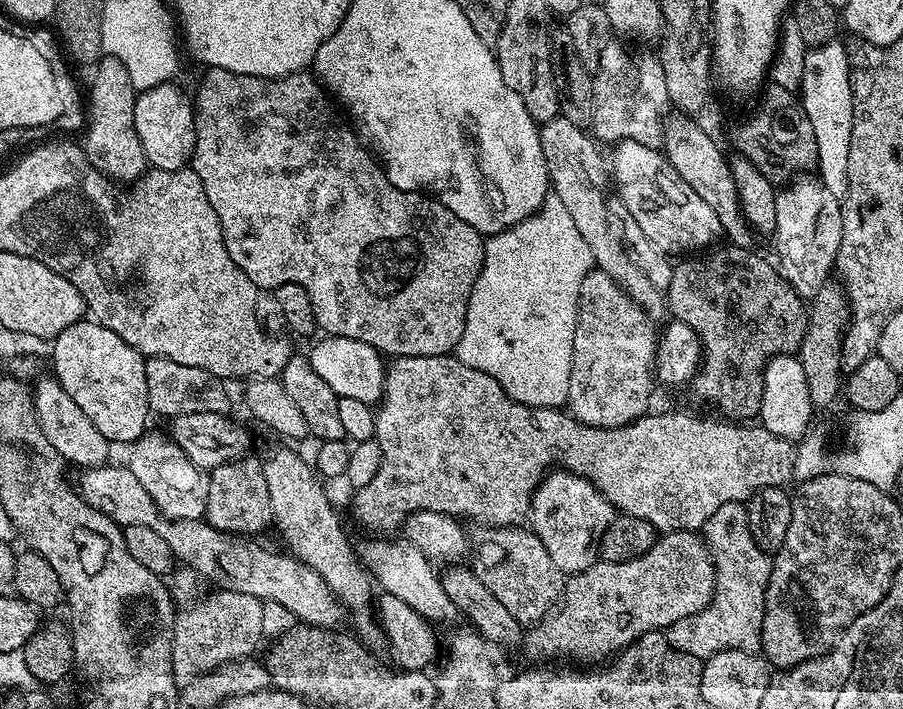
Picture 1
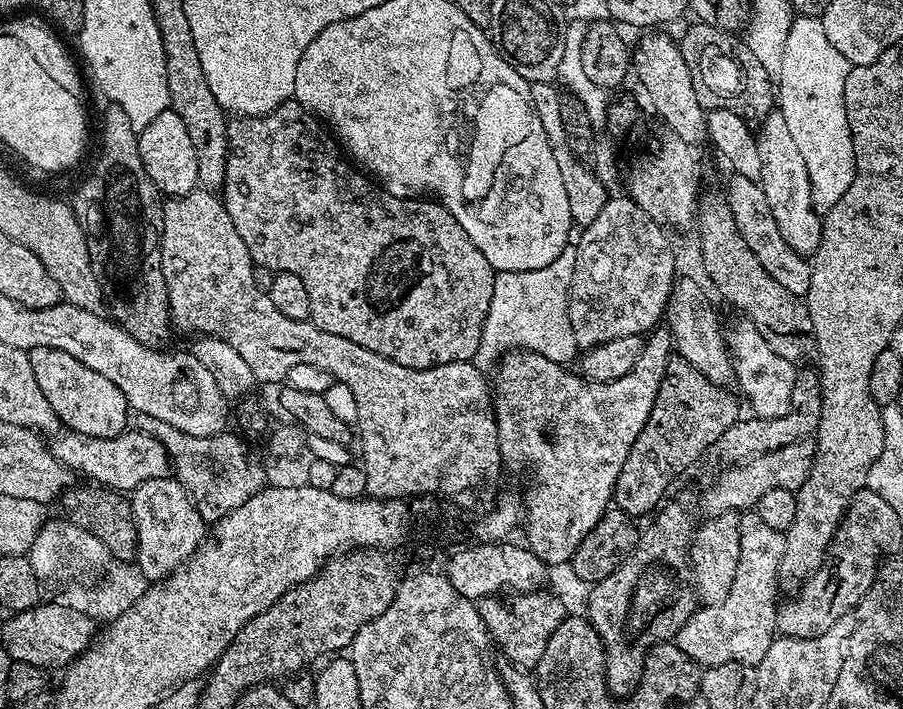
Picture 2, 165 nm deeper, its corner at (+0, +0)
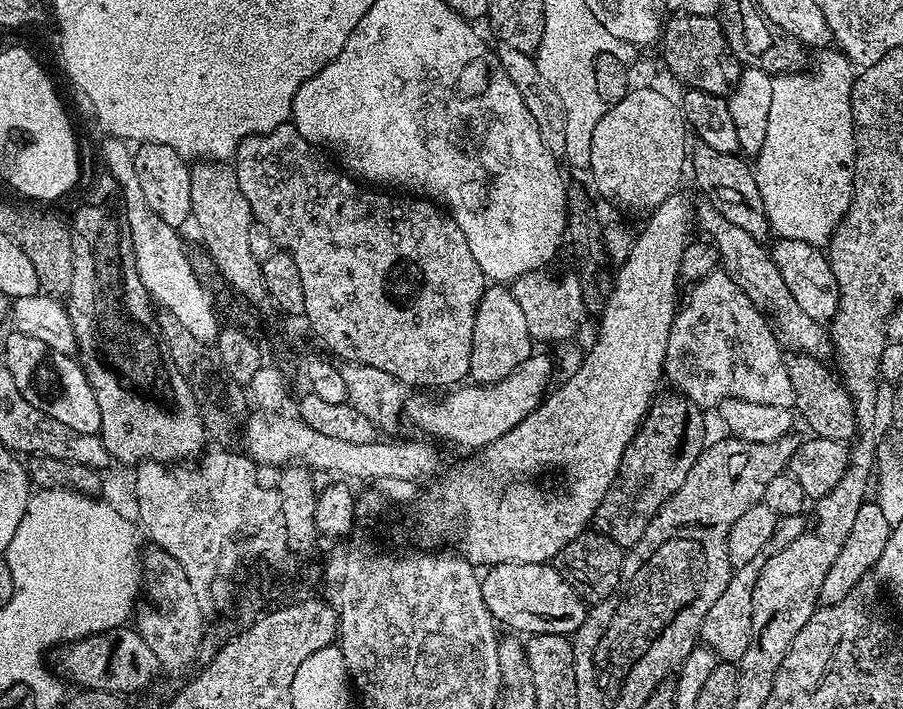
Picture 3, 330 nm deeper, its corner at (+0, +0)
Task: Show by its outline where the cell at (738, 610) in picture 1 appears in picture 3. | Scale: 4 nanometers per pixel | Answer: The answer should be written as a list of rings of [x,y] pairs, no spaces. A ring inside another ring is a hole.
[[[803,515],[779,517],[774,534],[770,534],[770,542],[766,542],[766,546],[762,546],[762,551],[753,560],[746,562],[746,566],[733,571],[722,598],[718,598],[718,602],[714,602],[714,606],[710,606],[710,614],[706,614],[706,618],[700,627],[699,639],[702,641],[703,647],[715,652],[721,661],[739,662],[742,654],[746,654],[748,643],[752,637],[752,591],[754,590],[754,582],[758,578],[762,566],[766,566],[770,557],[778,554],[778,550],[786,550],[786,546],[790,546],[790,542],[797,540],[806,531],[804,519]]]

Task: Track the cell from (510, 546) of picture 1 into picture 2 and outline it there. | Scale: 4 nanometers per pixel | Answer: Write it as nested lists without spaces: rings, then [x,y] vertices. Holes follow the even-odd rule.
[[[546,590],[515,593],[508,602],[498,602],[497,597],[489,597],[477,603],[479,616],[495,645],[504,651],[503,659],[521,670],[535,669],[542,658],[550,635],[558,628],[568,614],[563,602]]]

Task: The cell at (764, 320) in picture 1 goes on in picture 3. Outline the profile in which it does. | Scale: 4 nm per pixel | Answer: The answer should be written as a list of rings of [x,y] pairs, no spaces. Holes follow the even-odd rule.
[[[661,391],[649,404],[648,415],[622,454],[614,482],[606,490],[594,517],[595,531],[609,536],[625,550],[634,547],[638,538],[646,534],[646,526],[650,526],[656,511],[682,486],[684,475],[706,447],[705,413],[679,392],[667,391]]]

